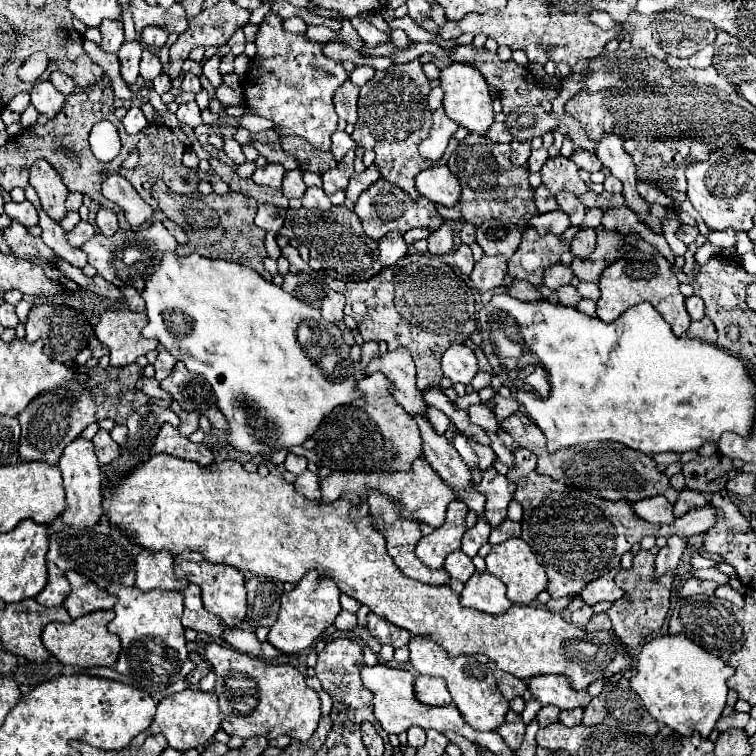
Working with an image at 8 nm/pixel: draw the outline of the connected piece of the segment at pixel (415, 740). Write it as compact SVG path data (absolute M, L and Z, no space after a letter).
M412 726L412 728L408 730L408 746L420 748L420 746L424 746L424 742L426 742L426 732L420 730L418 726Z

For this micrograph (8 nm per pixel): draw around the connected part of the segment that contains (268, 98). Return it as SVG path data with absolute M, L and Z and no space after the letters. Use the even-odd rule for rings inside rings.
M274 12L266 14L254 42L258 52L244 80L246 106L252 114L270 118L282 128L282 134L296 134L306 138L314 148L330 150L330 136L338 124L332 94L348 78L344 66L324 56L322 42L312 42L306 34L284 30L284 20Z

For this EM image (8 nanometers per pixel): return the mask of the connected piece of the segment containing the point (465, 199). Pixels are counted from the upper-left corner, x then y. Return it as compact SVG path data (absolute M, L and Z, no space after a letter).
M468 134L458 142L456 150L448 158L450 172L460 182L460 212L462 220L468 224L482 224L490 218L502 218L516 226L526 226L534 216L538 216L536 204L532 202L534 190L528 184L528 166L514 166L510 162L510 144L498 144L486 136Z

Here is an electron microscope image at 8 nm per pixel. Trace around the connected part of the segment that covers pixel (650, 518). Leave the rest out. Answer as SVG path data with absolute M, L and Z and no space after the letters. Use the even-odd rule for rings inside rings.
M654 496L654 498L638 500L638 502L632 504L632 508L646 522L654 522L654 524L672 524L674 522L672 504L664 496Z

